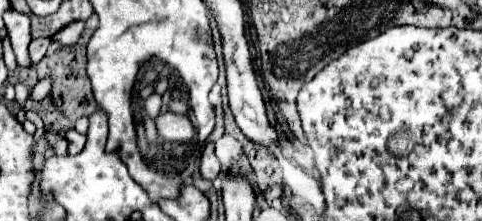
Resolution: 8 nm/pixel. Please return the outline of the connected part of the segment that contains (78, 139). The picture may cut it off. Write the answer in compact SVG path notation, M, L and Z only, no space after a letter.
M69 130L69 132L65 132L65 138L67 138L67 142L69 142L69 148L67 148L67 152L69 154L79 154L81 150L83 150L83 146L85 146L85 142L87 142L87 138L83 136L83 134L79 134L77 130Z

